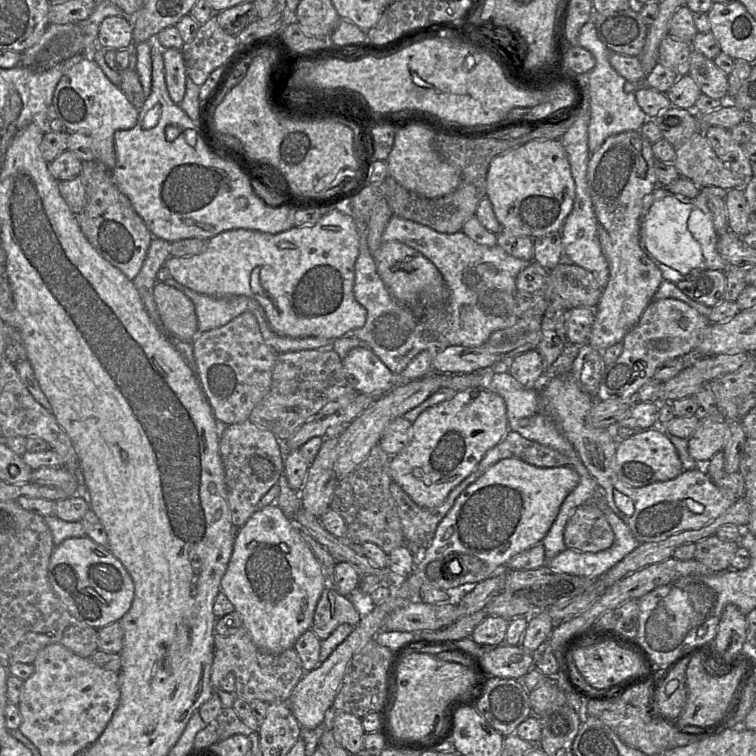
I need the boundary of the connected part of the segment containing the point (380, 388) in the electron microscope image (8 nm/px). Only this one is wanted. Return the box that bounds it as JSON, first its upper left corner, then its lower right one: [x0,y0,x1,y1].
[342,345,397,395]

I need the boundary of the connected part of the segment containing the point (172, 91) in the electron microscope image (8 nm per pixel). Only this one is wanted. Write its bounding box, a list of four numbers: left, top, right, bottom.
[163,48,186,105]

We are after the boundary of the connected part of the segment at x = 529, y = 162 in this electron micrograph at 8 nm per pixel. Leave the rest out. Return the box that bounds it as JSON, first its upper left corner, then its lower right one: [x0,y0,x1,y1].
[486,140,575,239]

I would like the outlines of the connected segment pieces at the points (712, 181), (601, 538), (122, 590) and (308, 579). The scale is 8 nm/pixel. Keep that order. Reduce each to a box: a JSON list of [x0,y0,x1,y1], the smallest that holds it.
[[674,132,749,188],[564,502,614,552],[48,536,134,629],[220,504,326,654]]

